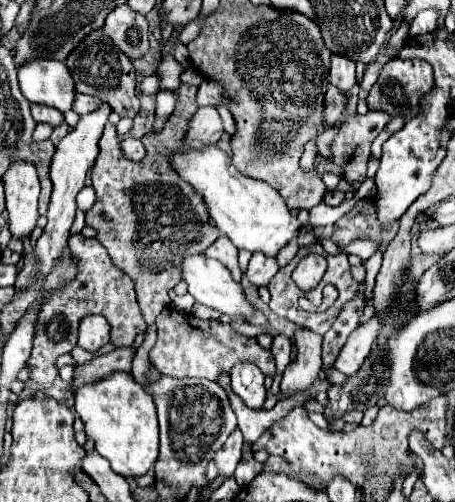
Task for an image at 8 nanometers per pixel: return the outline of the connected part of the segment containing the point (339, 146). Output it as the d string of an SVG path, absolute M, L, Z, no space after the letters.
M368 110L364 116L348 116L338 134L334 136L330 150L332 162L344 168L344 180L352 186L366 178L366 162L370 158L372 140L390 122L390 116L380 110Z

